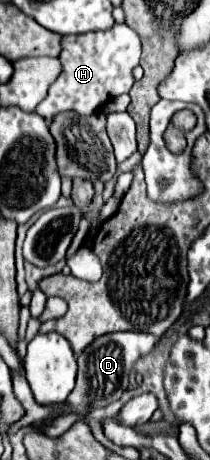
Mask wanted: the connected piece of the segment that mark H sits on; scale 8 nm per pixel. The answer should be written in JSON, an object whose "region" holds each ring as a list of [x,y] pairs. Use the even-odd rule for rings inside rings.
{"region":[[[115,24],[111,30],[105,32],[65,36],[63,50],[59,56],[63,64],[63,74],[57,78],[57,82],[51,84],[47,98],[35,108],[35,112],[49,122],[53,120],[53,116],[69,110],[81,116],[97,112],[111,98],[111,94],[115,98],[131,90],[135,82],[131,70],[139,64],[139,56],[141,56],[141,40],[125,24]]]}

